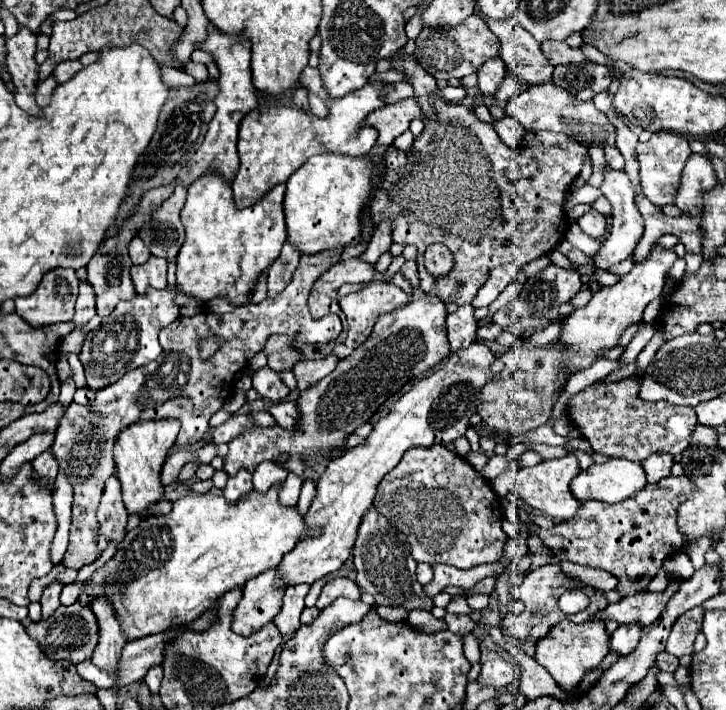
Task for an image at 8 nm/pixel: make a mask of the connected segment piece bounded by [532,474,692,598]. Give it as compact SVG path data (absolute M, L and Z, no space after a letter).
M668 476L656 484L646 484L644 490L634 494L636 510L608 510L608 504L592 500L582 504L574 518L558 522L550 530L534 526L532 534L538 536L560 562L568 560L614 574L618 578L616 590L626 598L644 592L662 562L684 550L688 538L680 532L676 518L678 506L688 498L690 490L692 482L688 476Z

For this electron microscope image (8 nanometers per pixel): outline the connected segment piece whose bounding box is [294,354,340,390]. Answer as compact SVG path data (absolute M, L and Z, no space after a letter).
M330 354L326 358L320 360L308 360L308 362L298 362L294 366L294 376L298 382L298 390L306 390L310 386L314 386L316 382L320 382L324 376L328 376L336 364L338 364L338 356Z

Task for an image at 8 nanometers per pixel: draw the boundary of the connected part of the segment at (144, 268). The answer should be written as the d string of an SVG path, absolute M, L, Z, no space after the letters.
M152 256L148 262L144 262L140 266L132 266L132 280L134 280L138 294L146 294L148 286L164 288L166 268L168 268L168 262L158 256Z

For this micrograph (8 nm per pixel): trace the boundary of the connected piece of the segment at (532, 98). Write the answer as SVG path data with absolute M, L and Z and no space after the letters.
M552 82L530 86L528 90L520 92L514 100L510 100L506 112L516 118L526 130L552 130L552 132L564 132L578 142L590 146L590 144L616 144L616 126L610 122L610 118L600 112L594 102L580 102L576 100L568 90L554 86Z

